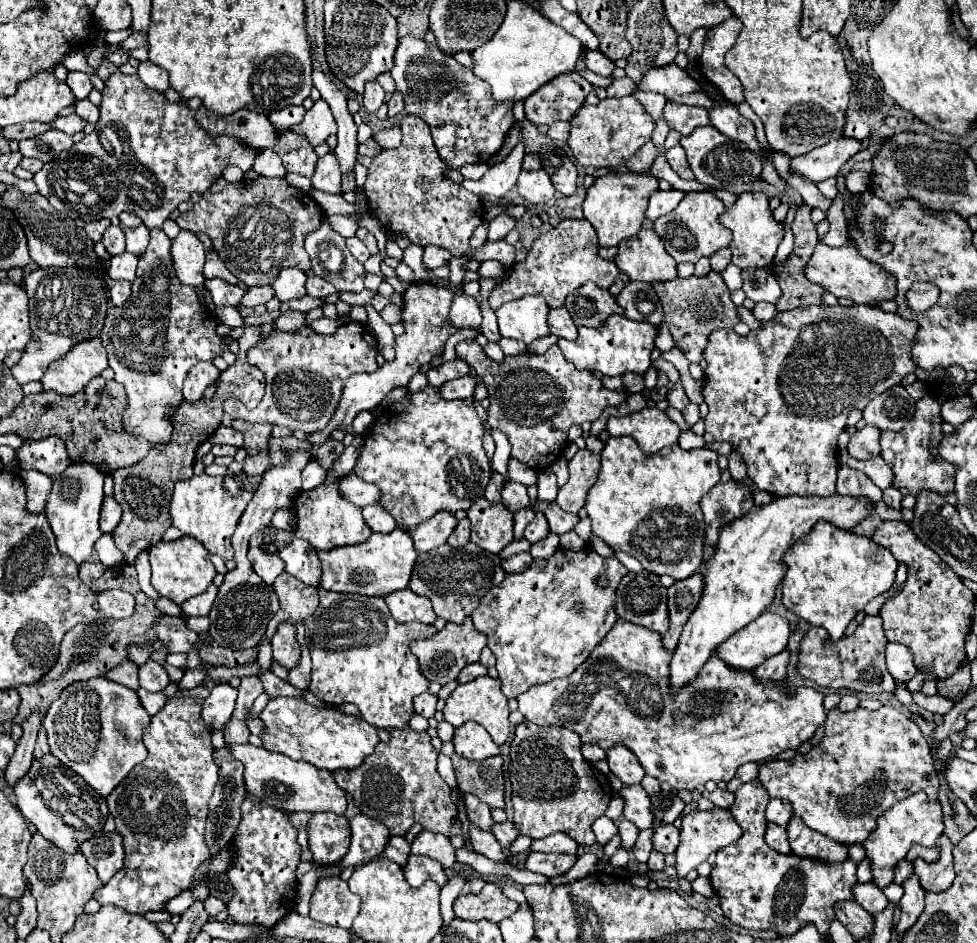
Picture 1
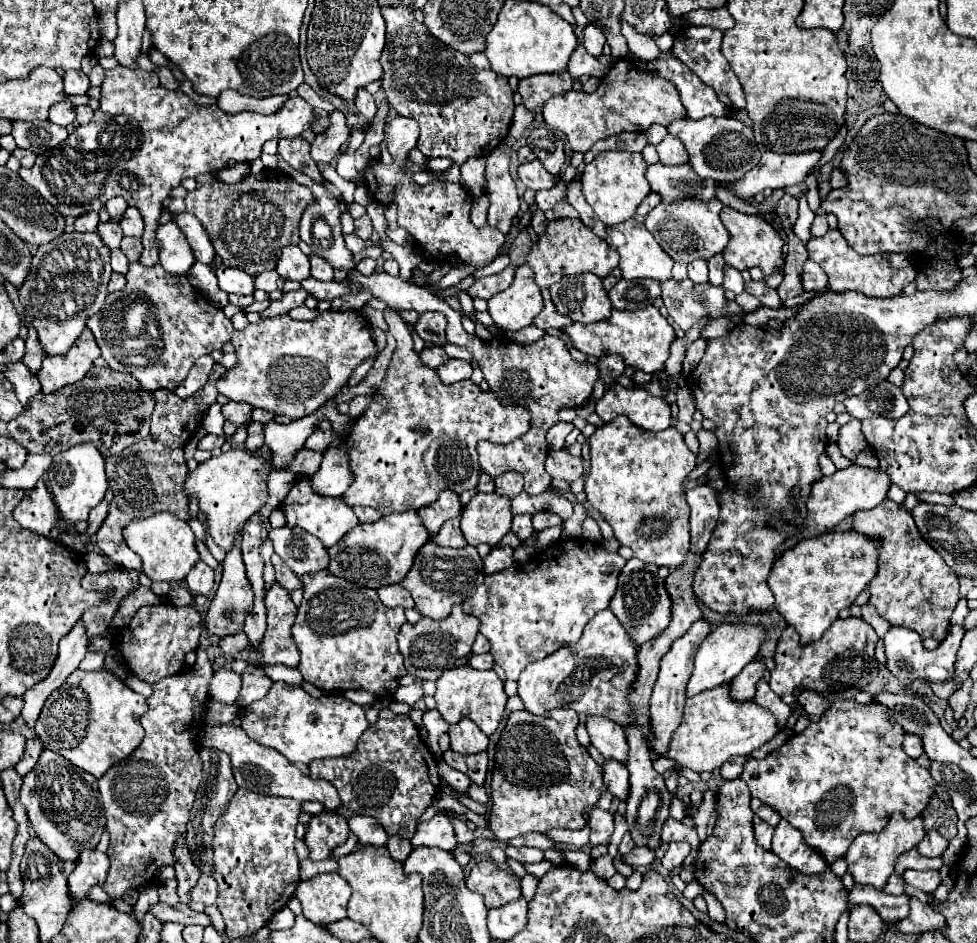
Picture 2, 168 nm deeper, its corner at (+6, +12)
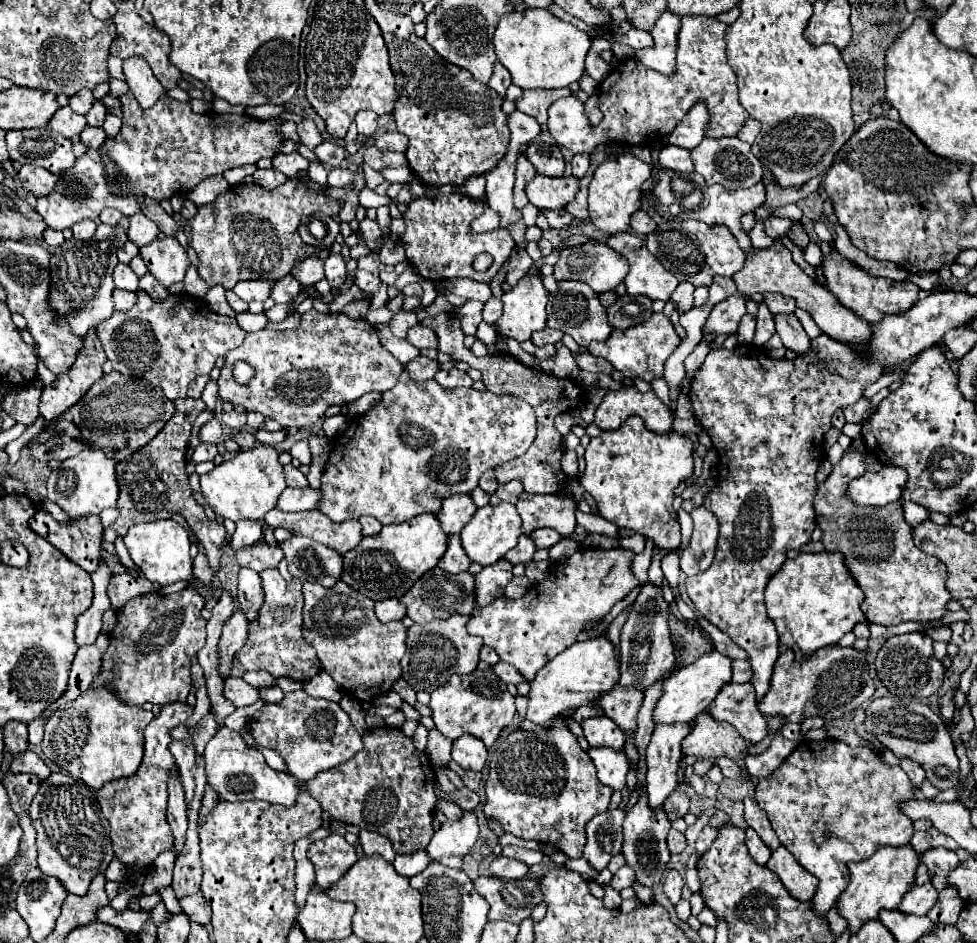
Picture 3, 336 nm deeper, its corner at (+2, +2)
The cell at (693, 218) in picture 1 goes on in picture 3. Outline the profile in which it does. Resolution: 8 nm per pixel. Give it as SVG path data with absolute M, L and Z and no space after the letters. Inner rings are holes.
M698 220L664 222L652 234L646 236L648 250L660 258L662 266L670 270L680 282L688 280L694 286L710 286L714 276L734 276L746 262L746 254L740 250L734 234L728 226L704 226Z

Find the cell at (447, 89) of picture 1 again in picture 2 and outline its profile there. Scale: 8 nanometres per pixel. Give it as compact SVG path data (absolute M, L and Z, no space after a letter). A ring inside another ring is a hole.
M384 6L382 16L386 20L386 48L380 58L384 68L382 88L386 90L388 102L396 108L400 116L408 116L418 122L418 150L428 158L452 158L456 164L462 164L470 156L488 156L506 138L514 116L514 100L508 78L492 70L478 70L476 66L472 66L468 56L436 40L424 24L414 20L412 8Z

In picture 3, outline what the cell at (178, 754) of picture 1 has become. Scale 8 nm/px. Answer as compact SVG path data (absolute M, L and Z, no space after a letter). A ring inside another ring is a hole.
M188 704L162 706L160 716L154 718L144 730L146 754L144 754L142 766L138 768L138 774L134 774L130 778L112 780L96 792L102 814L110 822L110 840L112 840L114 856L128 866L132 862L150 866L150 862L160 852L174 846L172 830L166 822L166 798L168 798L166 784L168 784L168 772L174 766L174 758L168 748L172 738L168 732L170 732L170 728L178 726L180 722L184 722L190 716L192 716L192 708Z

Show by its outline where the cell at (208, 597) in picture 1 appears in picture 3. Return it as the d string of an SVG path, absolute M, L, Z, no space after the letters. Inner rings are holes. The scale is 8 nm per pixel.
M198 554L198 556L194 558L194 568L192 568L192 572L194 572L194 578L198 578L202 584L210 584L212 578L214 578L214 572L212 572L212 568L210 568L210 564L208 564L206 554Z

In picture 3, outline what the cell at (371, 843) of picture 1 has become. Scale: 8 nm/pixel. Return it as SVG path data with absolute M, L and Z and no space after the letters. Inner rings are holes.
M360 830L360 846L364 850L366 856L372 854L380 854L386 862L394 862L394 850L392 850L392 842L388 842L388 838L384 838L382 834L376 832L368 832L368 830Z

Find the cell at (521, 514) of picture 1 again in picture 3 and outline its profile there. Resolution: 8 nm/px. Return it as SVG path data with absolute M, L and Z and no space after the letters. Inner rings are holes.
M520 494L516 502L518 514L522 518L522 532L530 534L536 528L554 528L560 536L570 536L576 528L576 506L574 500L564 494L536 496Z

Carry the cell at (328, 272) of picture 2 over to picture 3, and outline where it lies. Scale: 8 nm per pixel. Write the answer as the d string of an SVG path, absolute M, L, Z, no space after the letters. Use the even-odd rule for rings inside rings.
M330 254L326 260L326 278L332 288L340 288L346 282L346 264L342 254Z

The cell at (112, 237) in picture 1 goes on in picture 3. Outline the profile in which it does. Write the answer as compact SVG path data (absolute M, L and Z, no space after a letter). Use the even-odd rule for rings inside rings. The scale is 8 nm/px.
M126 242L126 244L118 250L118 260L120 260L122 264L130 264L130 260L132 260L134 256L138 256L138 248L136 248L132 242Z

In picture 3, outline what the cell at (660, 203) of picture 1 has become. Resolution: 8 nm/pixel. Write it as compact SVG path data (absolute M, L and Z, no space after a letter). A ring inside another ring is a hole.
M638 210L638 212L632 214L630 226L632 226L632 230L634 230L638 236L646 236L646 234L650 234L650 232L656 228L654 220L652 220L646 212L642 212L642 210Z

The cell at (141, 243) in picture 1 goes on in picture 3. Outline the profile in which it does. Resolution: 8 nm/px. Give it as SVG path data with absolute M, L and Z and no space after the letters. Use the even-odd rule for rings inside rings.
M138 212L138 214L130 216L128 236L130 236L130 240L132 240L138 248L142 248L142 246L150 244L152 240L156 240L156 238L158 238L158 234L160 234L158 226L156 226L152 220L148 220L142 212Z

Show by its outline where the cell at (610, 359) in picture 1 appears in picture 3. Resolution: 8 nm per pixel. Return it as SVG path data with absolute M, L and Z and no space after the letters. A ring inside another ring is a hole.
M652 314L650 320L628 330L614 330L606 342L592 342L588 346L588 352L606 358L610 364L614 364L614 370L622 372L626 378L642 378L646 382L652 382L664 374L664 362L678 344L680 336L676 334L674 324L664 314Z

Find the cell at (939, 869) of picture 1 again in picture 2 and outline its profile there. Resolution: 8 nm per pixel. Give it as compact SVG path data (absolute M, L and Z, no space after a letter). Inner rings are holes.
M906 870L904 882L924 892L934 892L940 884L940 870Z

